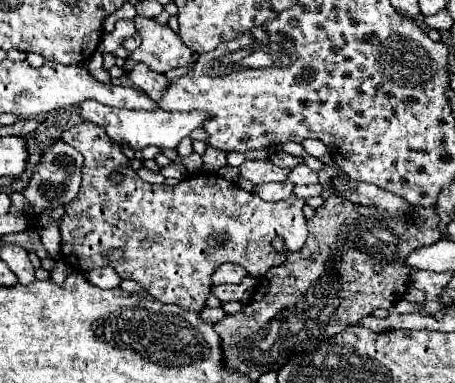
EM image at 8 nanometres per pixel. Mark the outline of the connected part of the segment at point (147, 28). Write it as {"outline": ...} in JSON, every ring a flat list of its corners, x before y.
{"outline":[[136,17,136,29,140,31,140,47,126,59,124,71,128,73,134,67,134,61,150,65,158,73,166,73,174,67,184,67,192,59,192,51,182,43,180,35,174,33,168,25,152,25,152,19]]}

